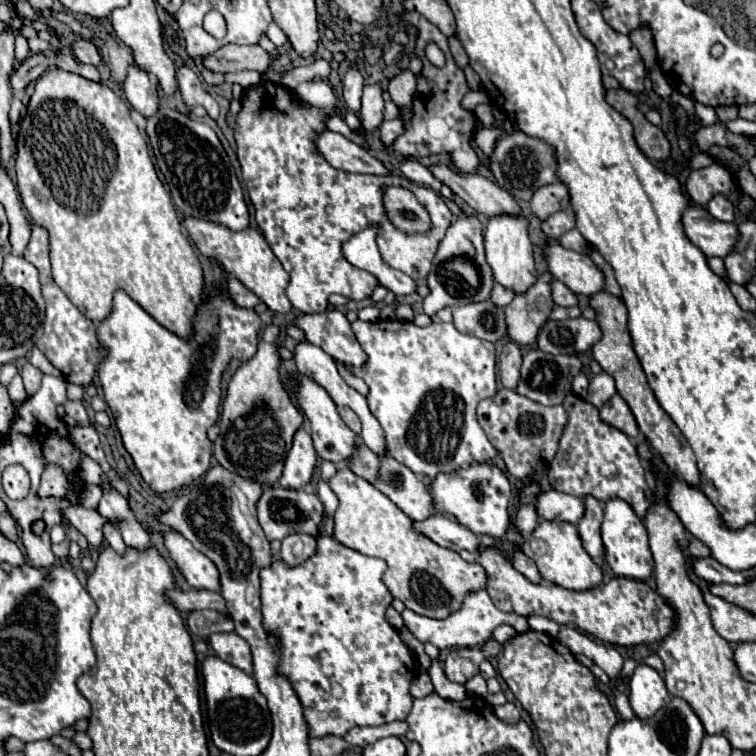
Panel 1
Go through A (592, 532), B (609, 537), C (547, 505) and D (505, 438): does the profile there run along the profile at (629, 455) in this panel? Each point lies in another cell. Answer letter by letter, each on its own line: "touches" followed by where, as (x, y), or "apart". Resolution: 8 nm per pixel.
A: touches (594, 496)
B: touches (629, 505)
C: touches (567, 493)
D: touches (560, 433)

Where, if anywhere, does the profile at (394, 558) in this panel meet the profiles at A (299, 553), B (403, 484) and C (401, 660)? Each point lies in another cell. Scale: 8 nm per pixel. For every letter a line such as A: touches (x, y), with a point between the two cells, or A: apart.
A: apart
B: touches (391, 501)
C: touches (368, 555)

